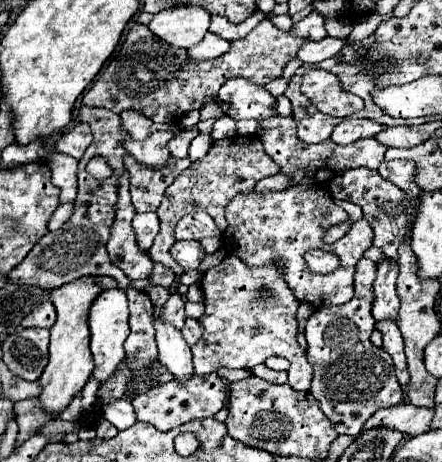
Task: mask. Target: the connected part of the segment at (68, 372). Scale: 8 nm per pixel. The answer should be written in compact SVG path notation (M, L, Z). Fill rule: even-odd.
M82 277L78 281L66 283L52 291L52 303L56 307L58 319L50 329L50 361L38 379L42 385L42 395L38 397L42 407L58 417L66 405L78 395L94 371L94 361L90 355L90 329L88 329L88 313L90 303L102 293L102 287L94 277Z

